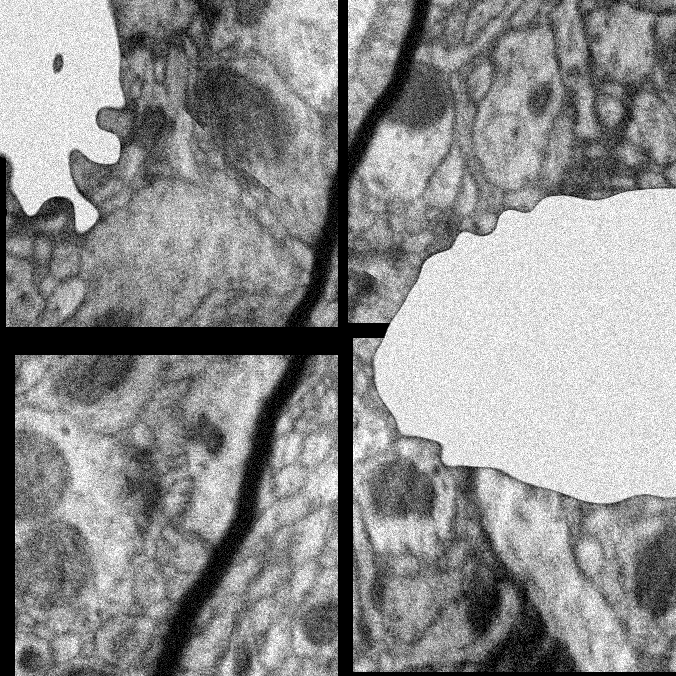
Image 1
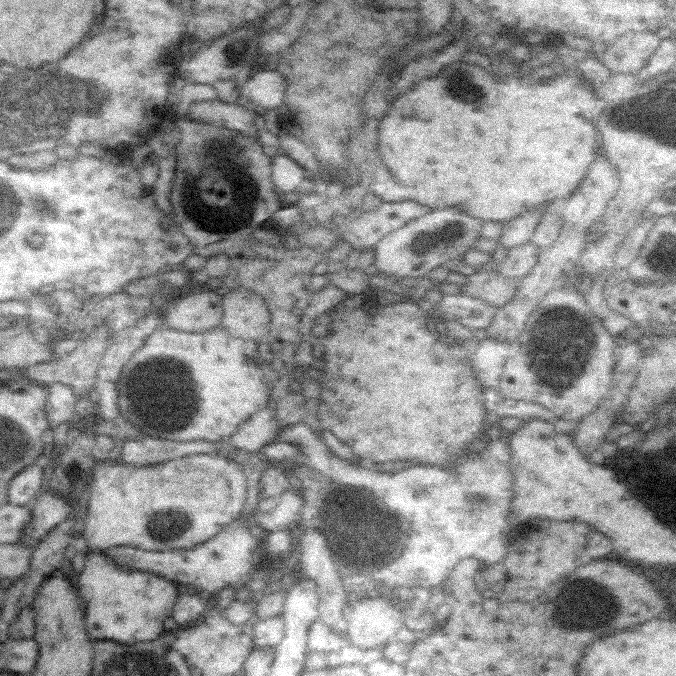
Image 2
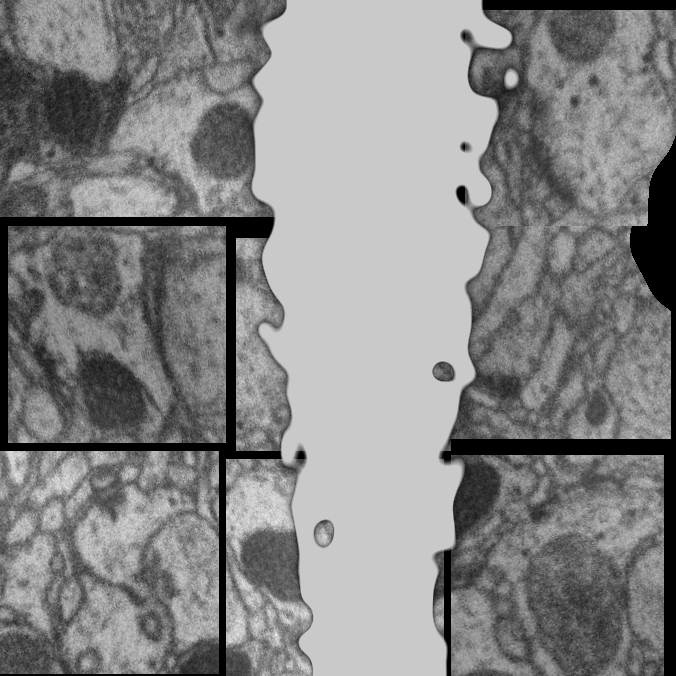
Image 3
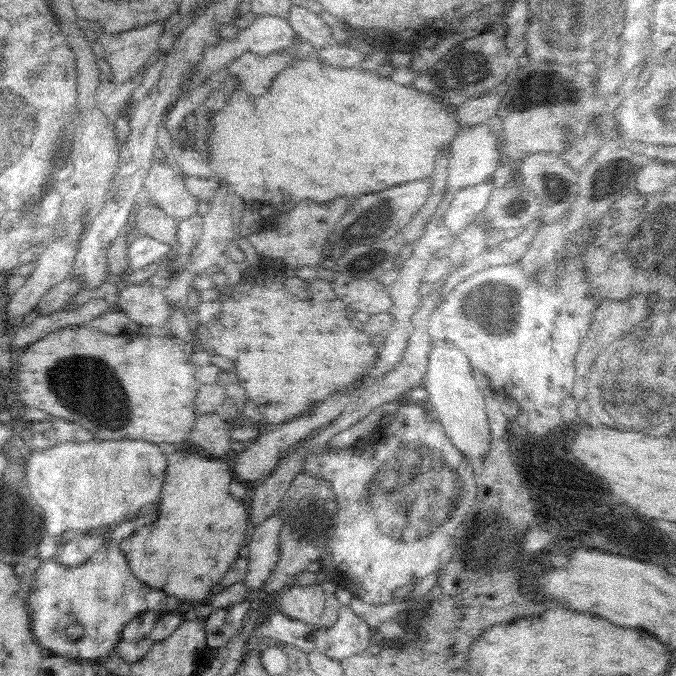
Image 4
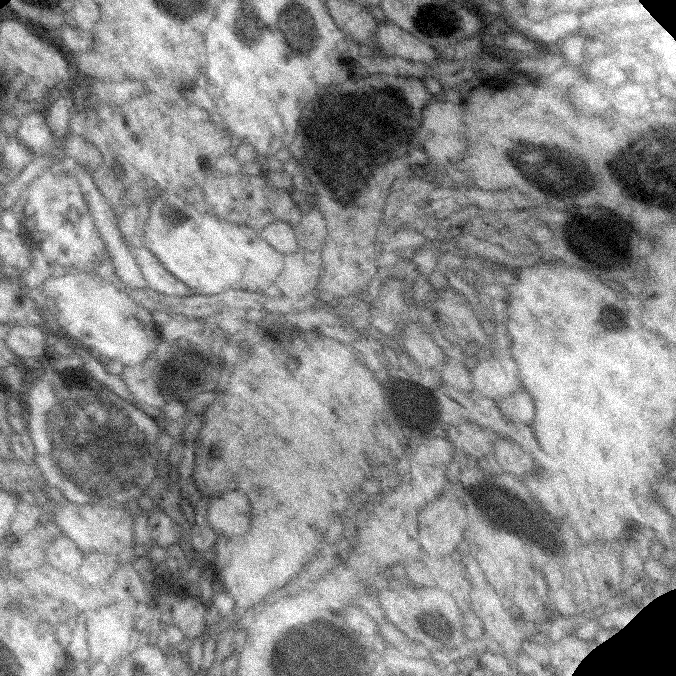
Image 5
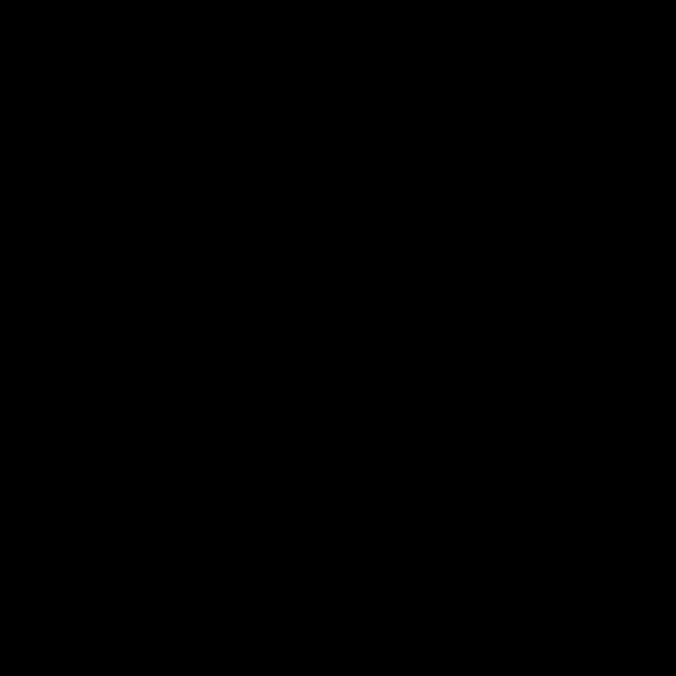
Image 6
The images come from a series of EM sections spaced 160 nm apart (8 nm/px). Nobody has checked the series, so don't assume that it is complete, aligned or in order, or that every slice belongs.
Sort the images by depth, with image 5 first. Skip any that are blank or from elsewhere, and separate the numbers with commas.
5, 1, 2, 3, 4

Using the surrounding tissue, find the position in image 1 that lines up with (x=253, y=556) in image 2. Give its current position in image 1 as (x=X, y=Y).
(x=584, y=172)

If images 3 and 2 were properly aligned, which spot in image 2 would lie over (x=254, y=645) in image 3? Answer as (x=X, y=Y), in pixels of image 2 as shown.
(x=82, y=456)

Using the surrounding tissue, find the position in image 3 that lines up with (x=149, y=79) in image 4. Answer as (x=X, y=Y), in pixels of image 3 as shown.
(x=568, y=407)

